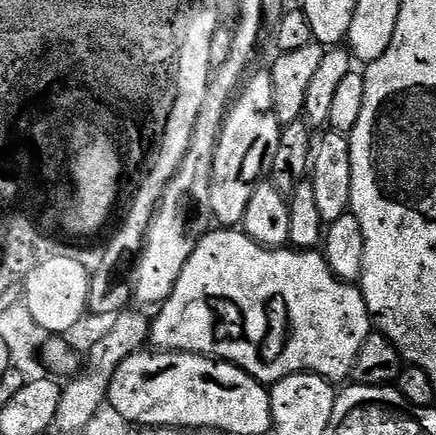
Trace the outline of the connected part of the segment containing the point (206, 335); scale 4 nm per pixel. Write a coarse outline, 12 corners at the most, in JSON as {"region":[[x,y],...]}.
{"region":[[209,230],[150,324],[265,386],[347,381],[372,315],[316,250]]}

